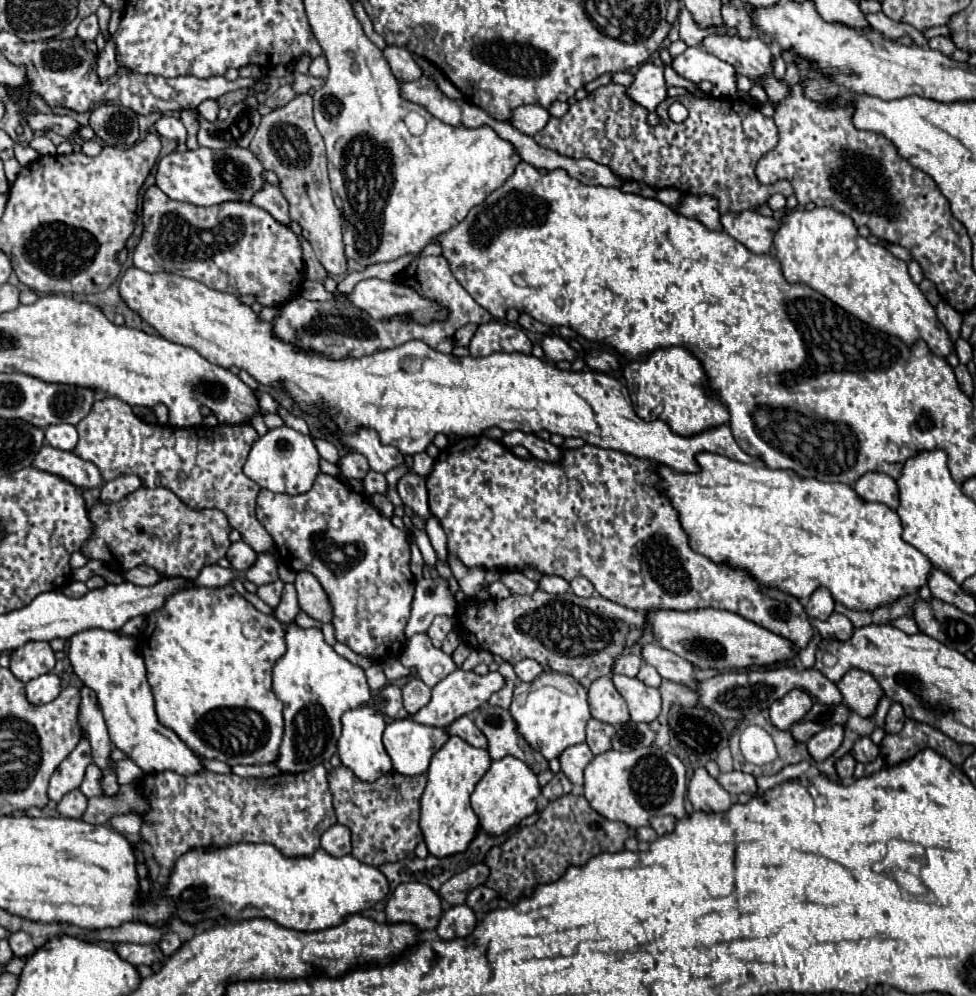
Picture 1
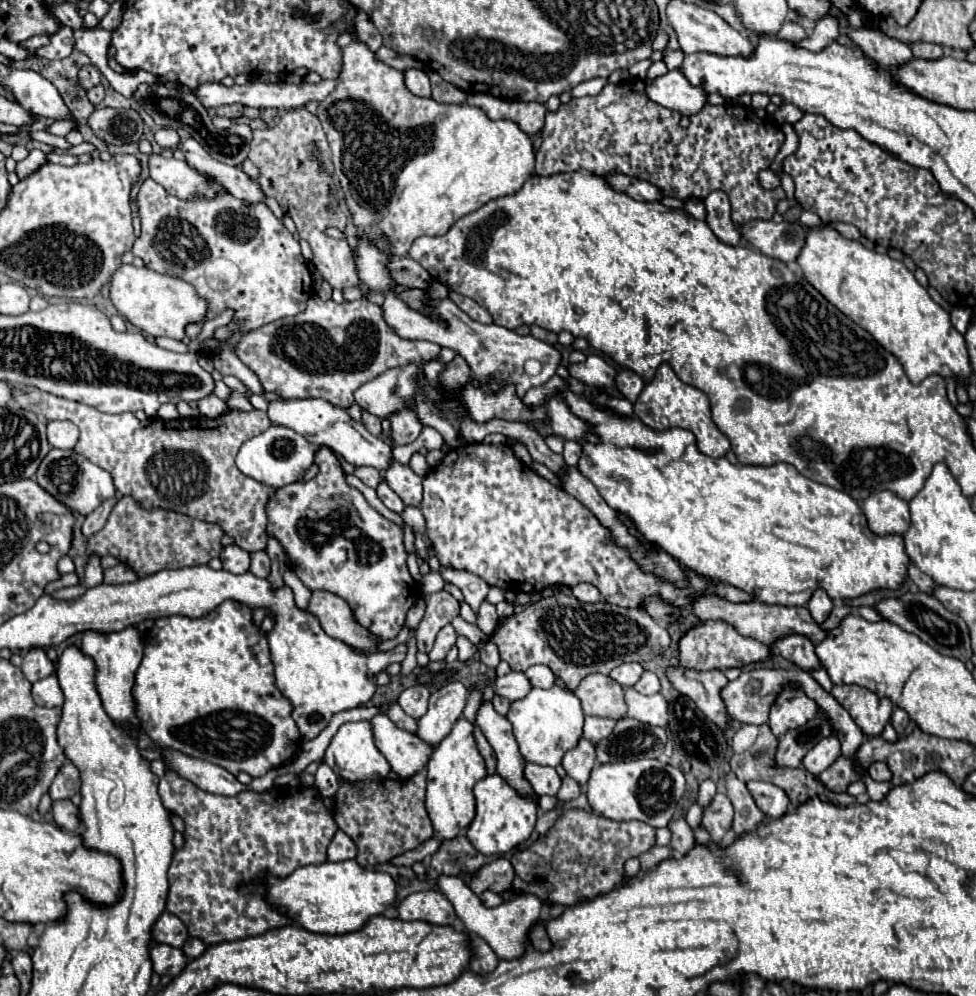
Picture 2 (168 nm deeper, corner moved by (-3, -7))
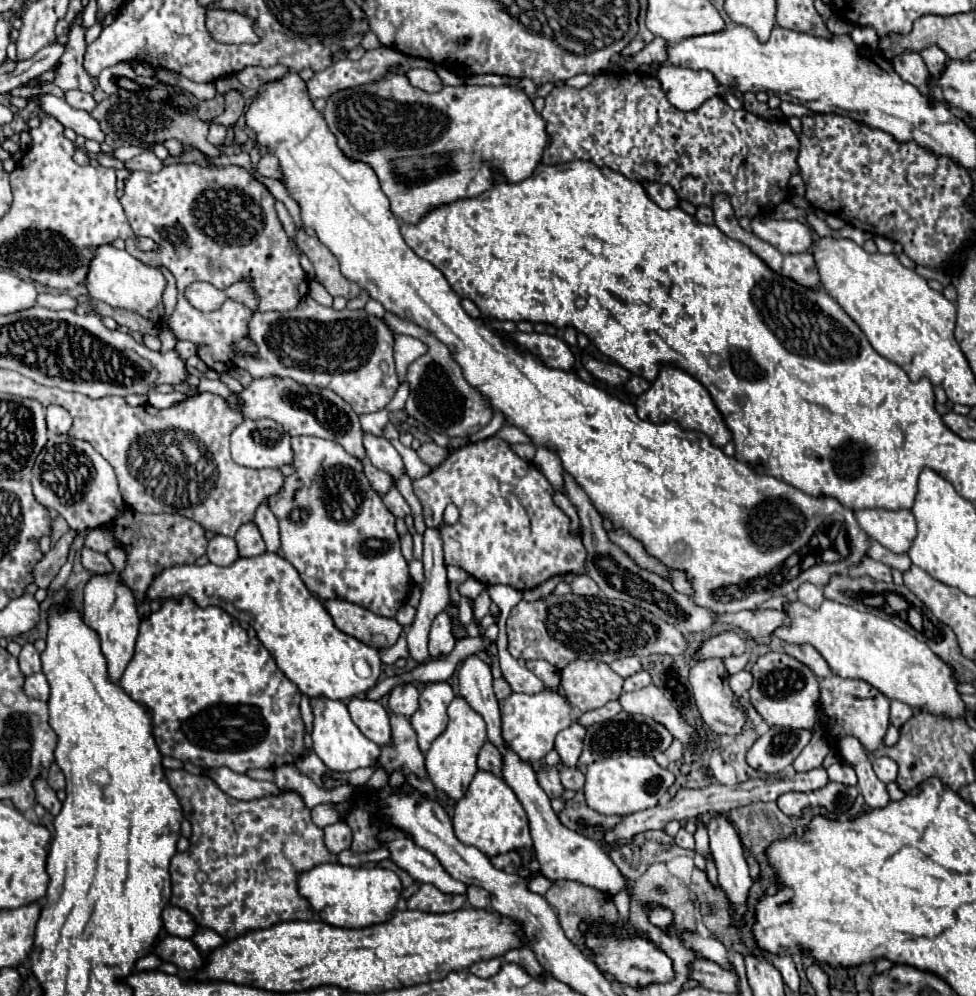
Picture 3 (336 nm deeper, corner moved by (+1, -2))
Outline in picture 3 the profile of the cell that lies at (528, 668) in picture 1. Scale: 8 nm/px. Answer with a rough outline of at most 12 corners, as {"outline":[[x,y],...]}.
{"outline":[[530,660],[526,668],[544,680],[548,688],[558,688],[560,674],[546,660]]}

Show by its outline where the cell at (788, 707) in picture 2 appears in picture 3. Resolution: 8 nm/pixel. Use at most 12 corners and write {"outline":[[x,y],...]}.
{"outline":[[768,652],[750,702],[770,726],[814,730],[820,690],[806,664]]}

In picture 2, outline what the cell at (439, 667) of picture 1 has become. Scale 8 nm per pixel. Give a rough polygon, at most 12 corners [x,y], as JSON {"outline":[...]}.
{"outline":[[448,591],[428,595],[414,633],[418,651],[432,651],[436,633],[458,615]]}

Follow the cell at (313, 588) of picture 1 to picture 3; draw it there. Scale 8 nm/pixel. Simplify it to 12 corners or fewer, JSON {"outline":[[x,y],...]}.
{"outline":[[326,600],[338,630],[378,648],[396,644],[402,626],[346,600]]}

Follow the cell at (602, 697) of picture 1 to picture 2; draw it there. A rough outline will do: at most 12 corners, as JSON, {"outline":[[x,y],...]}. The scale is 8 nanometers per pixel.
{"outline":[[588,675],[576,695],[584,715],[624,719],[622,685]]}

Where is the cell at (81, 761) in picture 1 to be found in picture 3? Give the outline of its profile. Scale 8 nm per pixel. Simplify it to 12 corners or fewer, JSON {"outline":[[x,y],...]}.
{"outline":[[56,764],[48,768],[48,784],[54,790],[64,788],[64,774]]}

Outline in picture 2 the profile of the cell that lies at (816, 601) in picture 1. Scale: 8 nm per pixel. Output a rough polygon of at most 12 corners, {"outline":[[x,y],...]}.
{"outline":[[814,591],[806,607],[816,623],[828,619],[834,605],[826,591]]}

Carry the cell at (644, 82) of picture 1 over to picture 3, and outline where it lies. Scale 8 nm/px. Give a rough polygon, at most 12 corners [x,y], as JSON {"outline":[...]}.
{"outline":[[664,64],[656,76],[670,104],[696,110],[724,96],[708,70]]}

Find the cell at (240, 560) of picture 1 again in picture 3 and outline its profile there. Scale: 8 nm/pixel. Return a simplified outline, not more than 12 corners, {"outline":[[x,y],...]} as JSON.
{"outline":[[214,536],[206,556],[216,566],[238,558],[234,538]]}

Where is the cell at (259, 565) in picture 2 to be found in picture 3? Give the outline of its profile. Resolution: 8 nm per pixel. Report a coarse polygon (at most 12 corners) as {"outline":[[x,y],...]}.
{"outline":[[254,522],[242,524],[234,540],[240,556],[266,552]]}

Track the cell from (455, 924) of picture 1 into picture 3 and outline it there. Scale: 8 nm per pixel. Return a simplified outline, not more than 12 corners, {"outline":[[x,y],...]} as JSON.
{"outline":[[498,958],[472,964],[470,972],[480,978],[498,974]]}

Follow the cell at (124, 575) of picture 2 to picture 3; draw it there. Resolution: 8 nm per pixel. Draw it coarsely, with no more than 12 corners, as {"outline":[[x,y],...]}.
{"outline":[[82,548],[82,566],[90,572],[112,572],[106,554]]}

